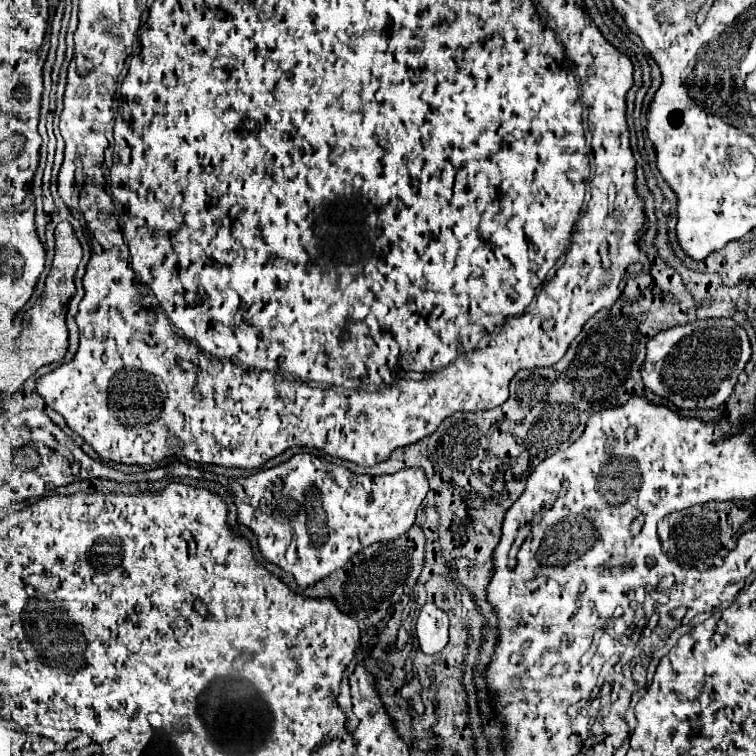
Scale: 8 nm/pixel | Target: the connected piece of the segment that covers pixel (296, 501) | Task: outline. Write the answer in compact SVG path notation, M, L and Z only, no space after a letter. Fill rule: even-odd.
M297 454L289 462L249 476L249 488L239 488L233 494L237 506L237 522L249 528L257 536L261 556L265 560L277 560L275 564L293 574L297 586L309 588L331 572L343 568L353 554L375 544L389 542L403 536L415 522L415 512L429 492L425 472L421 468L407 468L385 476L353 474L343 466L325 462L313 454ZM323 522L323 544L313 544L315 526Z

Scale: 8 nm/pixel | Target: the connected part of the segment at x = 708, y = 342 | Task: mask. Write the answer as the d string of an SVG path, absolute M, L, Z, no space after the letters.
M707 318L697 320L685 326L673 326L665 332L659 332L647 344L647 356L641 364L643 384L655 394L671 402L677 410L705 410L721 408L723 402L731 396L739 374L745 370L745 364L751 358L751 344L745 330L731 318Z

